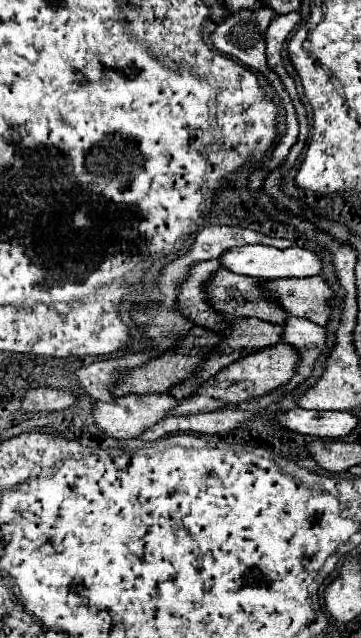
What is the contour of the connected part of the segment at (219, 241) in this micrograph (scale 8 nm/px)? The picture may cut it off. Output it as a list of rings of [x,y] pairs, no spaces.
[[[206,226],[198,232],[194,244],[184,256],[178,256],[170,264],[166,264],[162,270],[168,274],[176,276],[178,282],[186,274],[186,268],[190,268],[194,262],[200,260],[214,260],[220,258],[220,254],[232,246],[244,246],[244,244],[268,244],[274,248],[288,248],[292,242],[280,240],[280,238],[270,238],[240,226]]]

